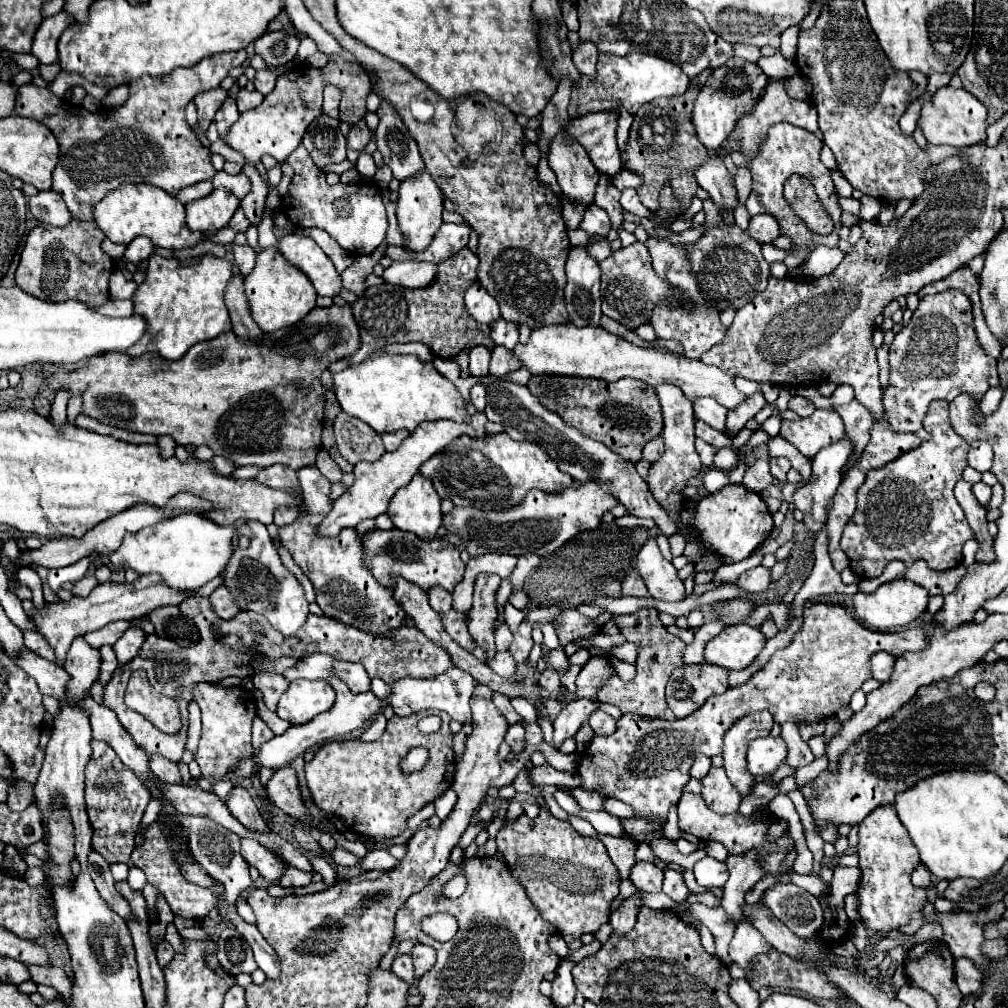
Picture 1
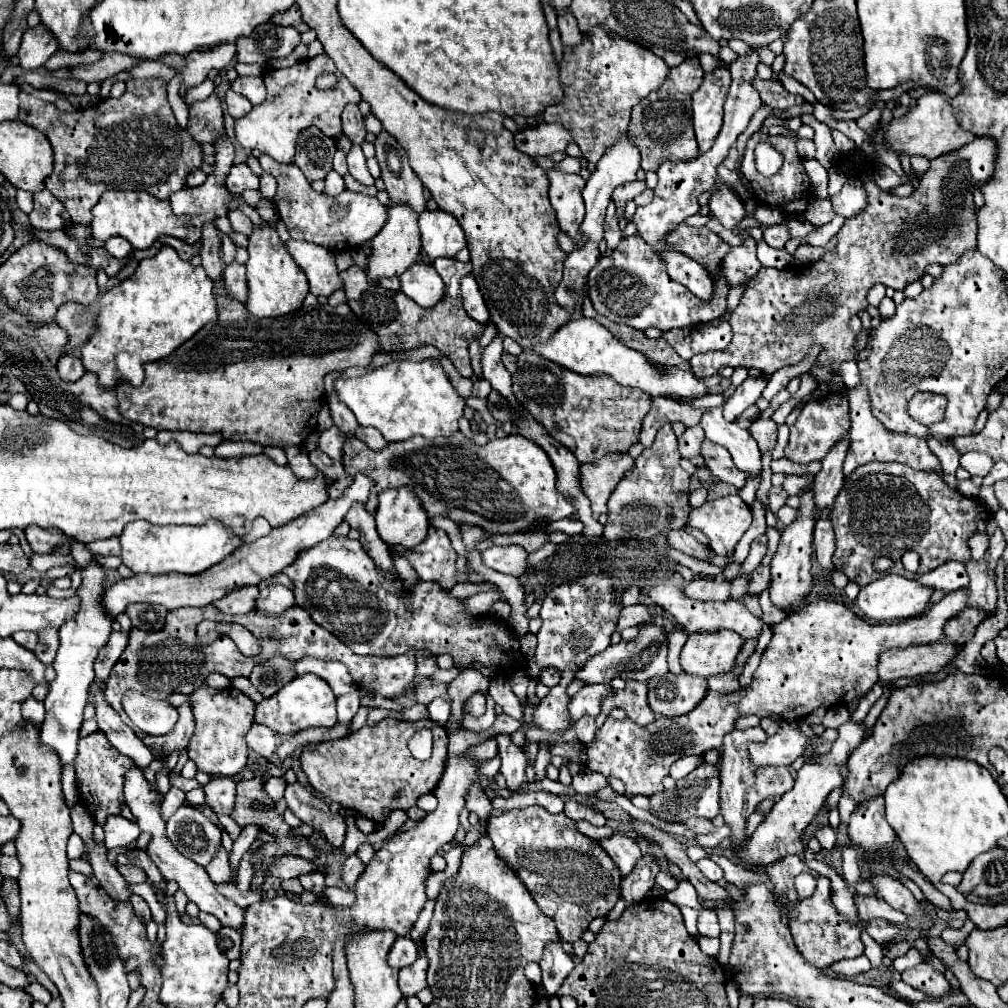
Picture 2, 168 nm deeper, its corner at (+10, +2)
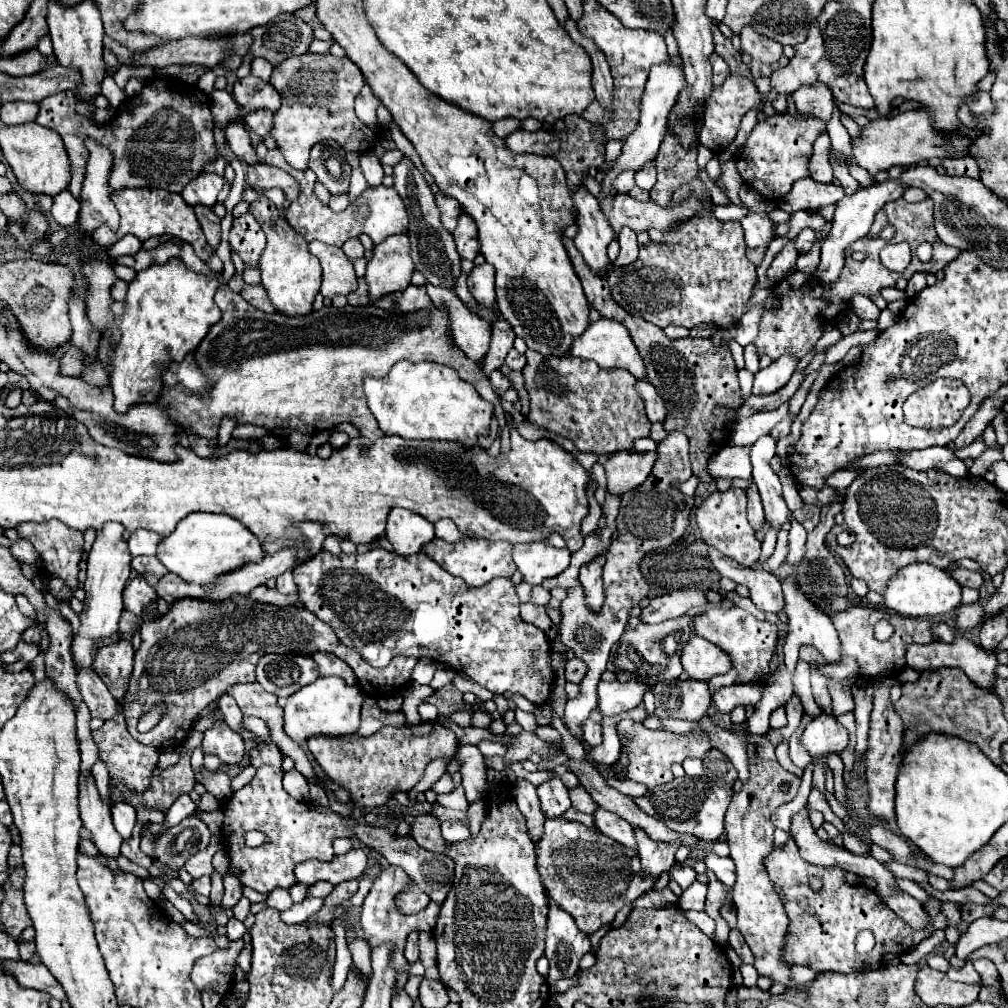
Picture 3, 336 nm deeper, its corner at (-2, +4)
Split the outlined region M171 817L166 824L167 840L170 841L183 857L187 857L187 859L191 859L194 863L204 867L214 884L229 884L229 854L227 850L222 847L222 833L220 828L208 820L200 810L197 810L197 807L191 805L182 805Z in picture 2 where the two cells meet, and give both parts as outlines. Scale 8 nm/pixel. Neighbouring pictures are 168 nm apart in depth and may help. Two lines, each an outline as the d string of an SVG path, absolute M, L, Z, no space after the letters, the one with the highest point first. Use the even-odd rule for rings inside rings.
M182 805L171 817L166 824L167 840L183 857L205 868L222 846L220 828L191 805Z
M220 846L218 851L216 851L215 857L205 867L206 873L208 873L208 876L216 885L226 885L226 883L229 884L230 882L230 861L228 856L227 850Z

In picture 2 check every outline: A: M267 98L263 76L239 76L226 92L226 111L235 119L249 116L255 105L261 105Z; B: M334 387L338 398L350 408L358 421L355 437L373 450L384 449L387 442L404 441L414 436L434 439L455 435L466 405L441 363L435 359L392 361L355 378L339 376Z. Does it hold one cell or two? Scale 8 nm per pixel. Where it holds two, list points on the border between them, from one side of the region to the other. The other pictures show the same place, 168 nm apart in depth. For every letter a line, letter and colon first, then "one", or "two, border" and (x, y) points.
A: two, border (229, 90), (244, 96), (253, 105)
B: two, border (359, 426), (372, 426), (387, 441)

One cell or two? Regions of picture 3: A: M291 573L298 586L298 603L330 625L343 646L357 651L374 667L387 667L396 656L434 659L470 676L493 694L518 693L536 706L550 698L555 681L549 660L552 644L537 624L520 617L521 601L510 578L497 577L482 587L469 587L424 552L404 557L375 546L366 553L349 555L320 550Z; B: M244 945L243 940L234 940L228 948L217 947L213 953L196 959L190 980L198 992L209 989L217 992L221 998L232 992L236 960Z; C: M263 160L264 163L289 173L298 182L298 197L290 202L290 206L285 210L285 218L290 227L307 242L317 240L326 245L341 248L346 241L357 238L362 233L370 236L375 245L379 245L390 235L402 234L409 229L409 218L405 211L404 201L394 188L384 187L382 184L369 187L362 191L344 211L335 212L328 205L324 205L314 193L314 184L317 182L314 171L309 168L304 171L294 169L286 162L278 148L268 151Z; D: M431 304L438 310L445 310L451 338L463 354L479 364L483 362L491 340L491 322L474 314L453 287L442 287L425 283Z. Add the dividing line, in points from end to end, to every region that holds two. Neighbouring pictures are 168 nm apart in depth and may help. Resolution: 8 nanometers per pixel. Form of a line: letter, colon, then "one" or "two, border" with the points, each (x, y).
A: one
B: one
C: one
D: one

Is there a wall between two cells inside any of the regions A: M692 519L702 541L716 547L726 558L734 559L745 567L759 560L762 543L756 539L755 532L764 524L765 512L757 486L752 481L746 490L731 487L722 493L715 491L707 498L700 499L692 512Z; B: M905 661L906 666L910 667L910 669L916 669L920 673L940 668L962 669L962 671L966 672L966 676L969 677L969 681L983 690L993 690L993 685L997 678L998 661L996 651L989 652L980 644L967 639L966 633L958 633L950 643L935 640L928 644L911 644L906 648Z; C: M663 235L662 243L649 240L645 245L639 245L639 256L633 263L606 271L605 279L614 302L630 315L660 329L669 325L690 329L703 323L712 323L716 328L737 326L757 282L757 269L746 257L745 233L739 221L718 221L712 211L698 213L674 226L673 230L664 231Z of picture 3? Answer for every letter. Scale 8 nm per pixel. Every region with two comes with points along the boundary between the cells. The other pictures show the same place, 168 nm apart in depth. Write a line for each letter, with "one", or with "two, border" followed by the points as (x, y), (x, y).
A: two, border (746, 490), (746, 518), (756, 530)
B: one
C: one

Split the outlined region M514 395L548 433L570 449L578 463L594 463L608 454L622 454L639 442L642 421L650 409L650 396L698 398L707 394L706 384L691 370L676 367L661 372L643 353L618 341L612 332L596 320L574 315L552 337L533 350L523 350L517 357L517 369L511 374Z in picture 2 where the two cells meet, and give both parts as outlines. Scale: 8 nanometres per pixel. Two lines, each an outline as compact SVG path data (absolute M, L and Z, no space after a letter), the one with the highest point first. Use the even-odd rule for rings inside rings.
M574 315L571 321L560 327L548 341L537 345L533 350L542 354L545 359L578 374L609 374L619 385L640 389L651 396L698 398L707 394L706 384L691 370L684 371L676 367L666 372L657 370L646 360L643 353L627 347L618 341L609 329L582 315Z
M523 350L517 357L517 369L511 374L514 395L521 408L526 408L548 433L570 449L578 463L594 463L608 454L622 454L639 442L642 421L650 409L650 396L640 389L619 385L609 374L581 375L557 365L534 350Z

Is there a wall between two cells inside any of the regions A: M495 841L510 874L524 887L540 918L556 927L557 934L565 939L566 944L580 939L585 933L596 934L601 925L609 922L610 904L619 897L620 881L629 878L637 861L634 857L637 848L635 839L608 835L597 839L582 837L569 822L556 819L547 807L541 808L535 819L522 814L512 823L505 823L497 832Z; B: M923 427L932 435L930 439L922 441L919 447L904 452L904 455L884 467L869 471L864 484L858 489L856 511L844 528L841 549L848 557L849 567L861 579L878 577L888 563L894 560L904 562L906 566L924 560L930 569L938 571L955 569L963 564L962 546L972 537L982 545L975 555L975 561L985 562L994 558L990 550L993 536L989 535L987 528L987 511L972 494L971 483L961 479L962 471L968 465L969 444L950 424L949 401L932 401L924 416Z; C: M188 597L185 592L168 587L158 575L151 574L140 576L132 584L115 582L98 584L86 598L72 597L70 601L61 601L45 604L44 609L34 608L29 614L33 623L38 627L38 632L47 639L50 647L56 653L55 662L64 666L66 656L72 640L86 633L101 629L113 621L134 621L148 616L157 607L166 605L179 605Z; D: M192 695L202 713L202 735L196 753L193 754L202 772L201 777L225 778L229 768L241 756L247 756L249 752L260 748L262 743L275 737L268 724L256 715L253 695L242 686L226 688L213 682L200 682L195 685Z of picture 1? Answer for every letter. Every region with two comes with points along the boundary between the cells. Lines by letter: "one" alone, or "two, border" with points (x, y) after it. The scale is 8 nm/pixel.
A: two, border (599, 838), (598, 840), (607, 850), (617, 875), (621, 879)
B: two, border (961, 479), (955, 484), (953, 494), (963, 511), (968, 526), (975, 536)
C: one
D: two, border (255, 714), (252, 719), (251, 733), (253, 749)

